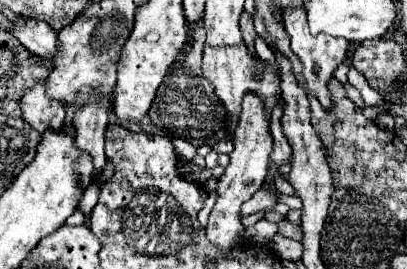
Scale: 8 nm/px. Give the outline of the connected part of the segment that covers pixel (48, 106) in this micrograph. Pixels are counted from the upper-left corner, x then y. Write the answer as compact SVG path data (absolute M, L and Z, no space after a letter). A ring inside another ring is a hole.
M39 80L31 90L27 90L21 98L21 112L23 118L41 134L47 128L59 130L65 120L65 108L63 104L55 100L47 100L45 92L45 80Z

